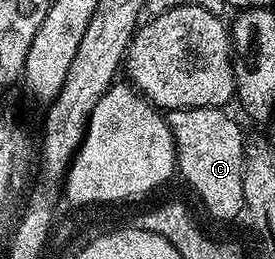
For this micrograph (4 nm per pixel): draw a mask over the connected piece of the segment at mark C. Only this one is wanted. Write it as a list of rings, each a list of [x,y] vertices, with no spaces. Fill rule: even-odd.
[[[175,108],[167,116],[177,153],[176,171],[217,220],[233,220],[246,211],[243,192],[246,141],[241,140],[240,126],[227,113],[225,108]]]

